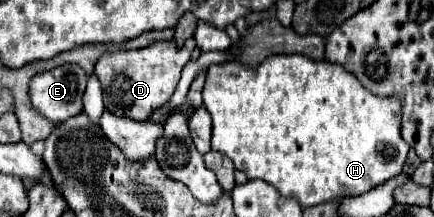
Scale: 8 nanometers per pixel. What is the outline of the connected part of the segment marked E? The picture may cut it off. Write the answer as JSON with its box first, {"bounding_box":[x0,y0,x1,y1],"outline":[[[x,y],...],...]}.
{"bounding_box":[29,65,87,125],"outline":[[[61,65],[61,67],[55,67],[51,71],[43,71],[43,73],[37,73],[31,77],[29,99],[31,99],[33,109],[41,117],[45,117],[57,125],[57,123],[63,123],[83,111],[81,97],[83,97],[85,85],[87,85],[87,75],[79,65]]]}

